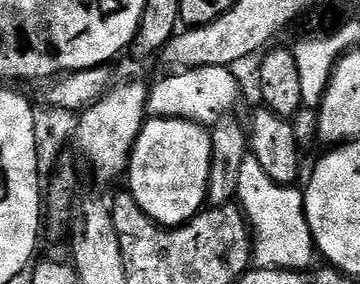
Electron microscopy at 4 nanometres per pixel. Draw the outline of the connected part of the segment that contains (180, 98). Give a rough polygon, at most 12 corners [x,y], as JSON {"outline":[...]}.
{"outline":[[226,66],[152,82],[148,118],[211,124],[233,113],[240,86]]}

